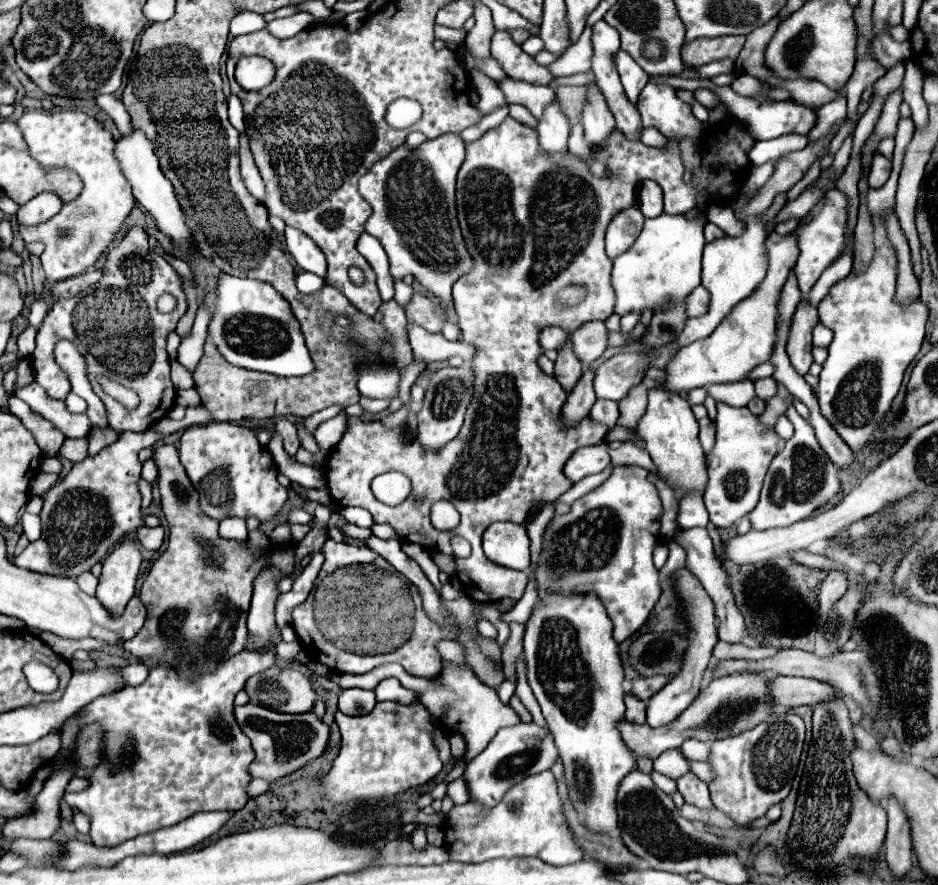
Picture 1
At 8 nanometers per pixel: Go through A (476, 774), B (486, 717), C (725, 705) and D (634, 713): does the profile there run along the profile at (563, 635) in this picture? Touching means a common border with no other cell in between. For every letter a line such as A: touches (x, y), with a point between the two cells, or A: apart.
A: touches (554, 742)
B: apart
C: touches (622, 740)
D: touches (624, 705)

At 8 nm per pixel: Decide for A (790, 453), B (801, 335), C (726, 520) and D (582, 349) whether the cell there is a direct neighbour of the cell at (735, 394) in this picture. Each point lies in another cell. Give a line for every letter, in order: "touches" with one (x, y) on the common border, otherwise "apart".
A: apart
B: apart
C: touches (730, 404)
D: apart

